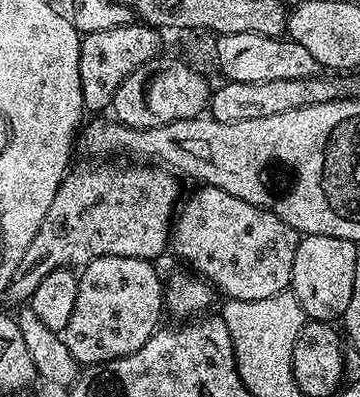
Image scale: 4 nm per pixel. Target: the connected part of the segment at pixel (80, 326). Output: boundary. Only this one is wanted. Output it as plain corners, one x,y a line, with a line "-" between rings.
103,256
83,265
78,276
78,298
70,322
62,333
66,350
82,366
126,358
134,350
142,350
146,342
161,327
160,315
165,315
165,281
156,273
151,260
133,256

